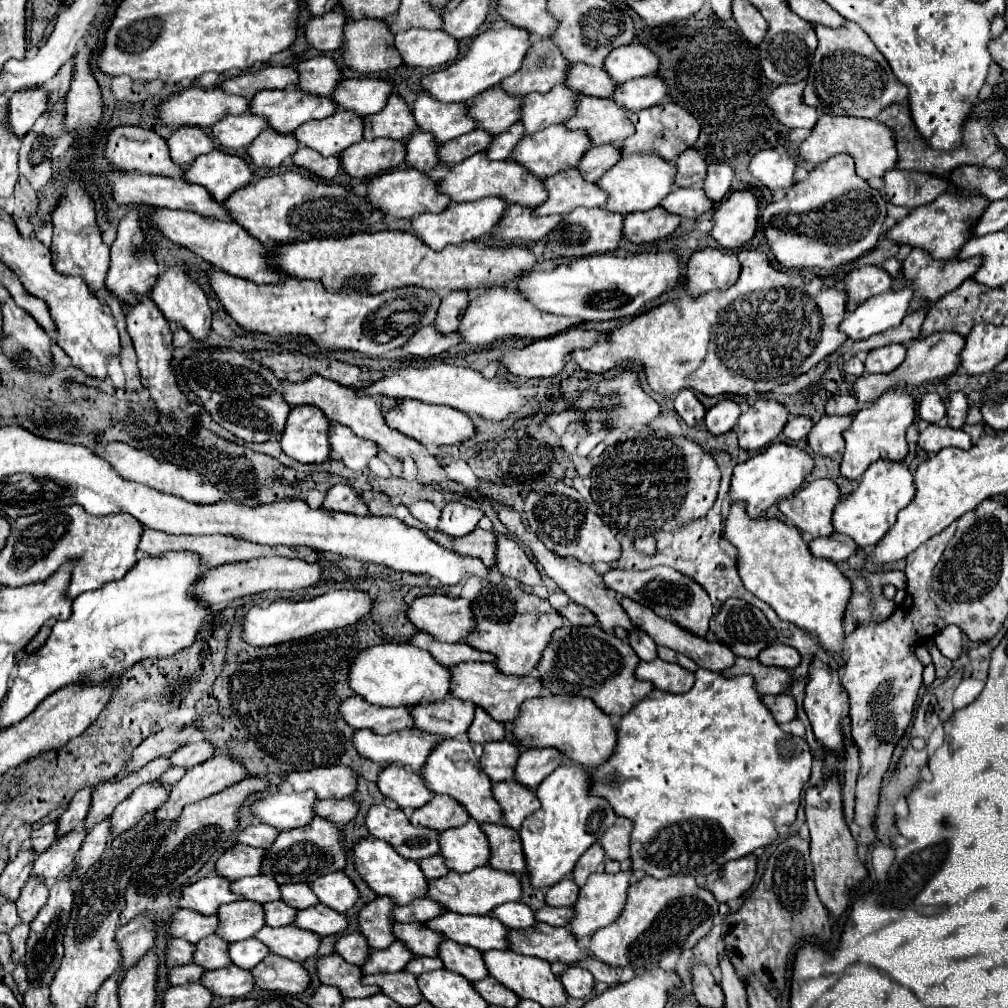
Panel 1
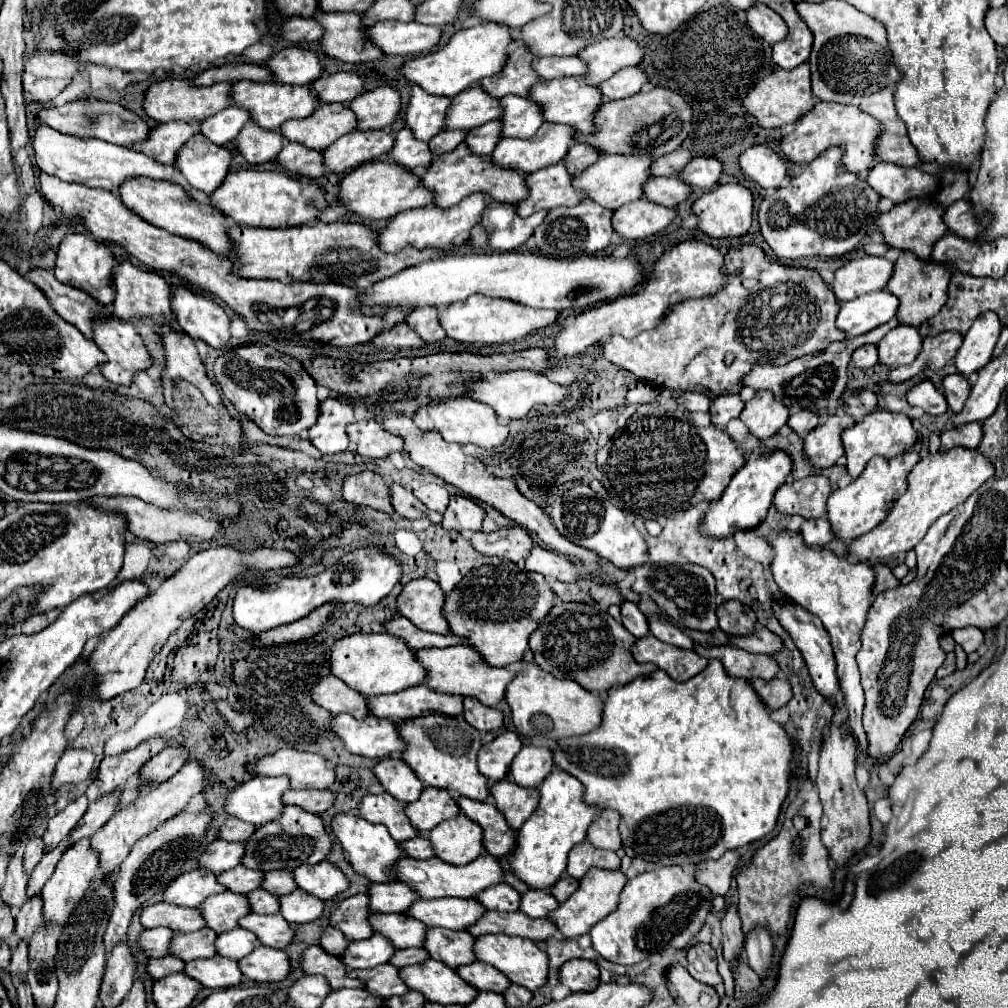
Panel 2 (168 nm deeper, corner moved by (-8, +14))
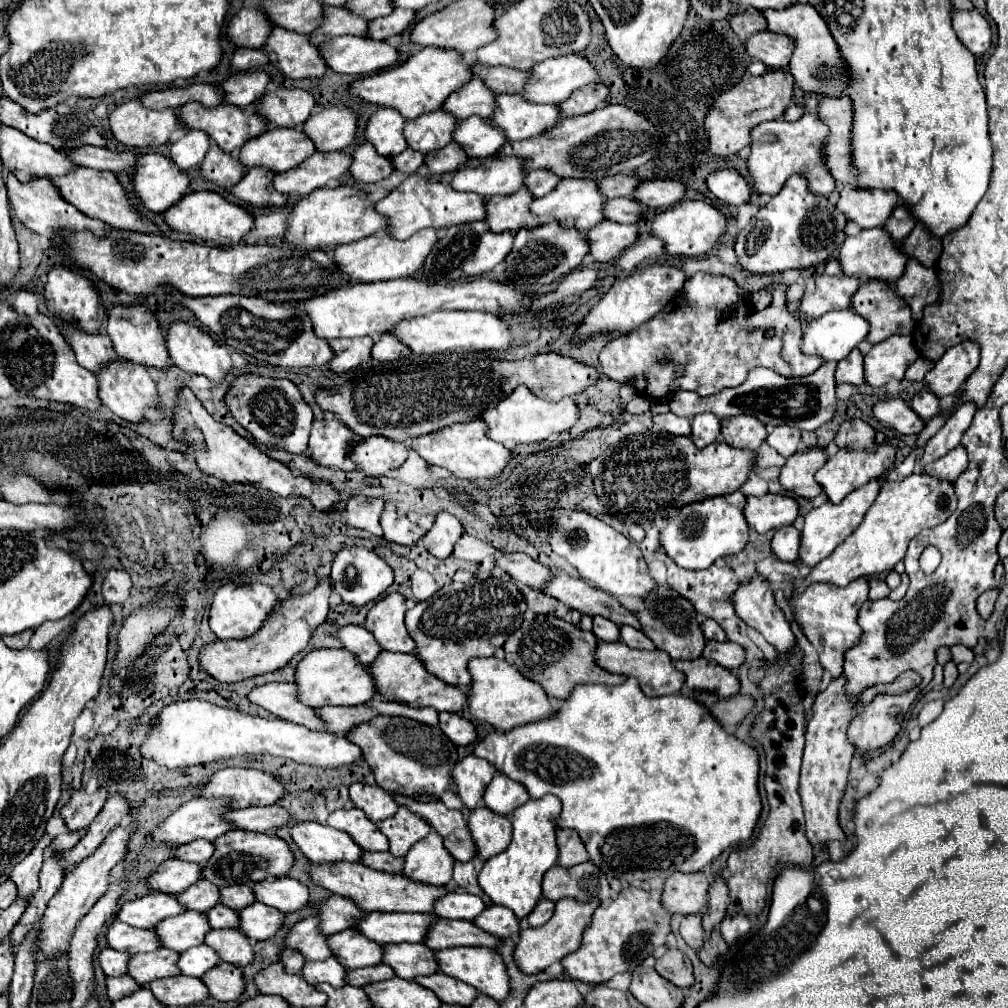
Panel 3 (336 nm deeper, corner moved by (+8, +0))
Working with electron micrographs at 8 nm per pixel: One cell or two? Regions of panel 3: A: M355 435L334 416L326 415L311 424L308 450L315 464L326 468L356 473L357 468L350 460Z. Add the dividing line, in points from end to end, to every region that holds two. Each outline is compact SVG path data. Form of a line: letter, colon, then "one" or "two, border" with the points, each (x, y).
A: one

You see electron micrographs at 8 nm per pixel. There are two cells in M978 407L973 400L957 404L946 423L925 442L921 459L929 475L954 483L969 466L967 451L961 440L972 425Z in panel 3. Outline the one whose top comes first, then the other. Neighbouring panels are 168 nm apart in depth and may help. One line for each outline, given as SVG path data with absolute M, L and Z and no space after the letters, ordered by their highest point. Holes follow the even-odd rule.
M973 400L956 405L951 416L947 417L946 423L925 442L924 455L921 457L924 466L938 460L950 452L951 448L956 448L957 444L961 443L964 432L972 425L978 407Z
M960 443L957 444L956 448L951 448L946 455L927 465L926 472L929 475L936 476L936 478L942 478L954 483L960 473L964 472L968 466L969 461L966 448Z

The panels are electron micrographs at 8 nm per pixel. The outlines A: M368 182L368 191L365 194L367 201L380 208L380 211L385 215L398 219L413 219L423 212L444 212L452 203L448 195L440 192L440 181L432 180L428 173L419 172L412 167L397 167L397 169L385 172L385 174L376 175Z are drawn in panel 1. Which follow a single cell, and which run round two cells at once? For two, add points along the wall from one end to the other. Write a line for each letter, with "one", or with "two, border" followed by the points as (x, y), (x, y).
A: one

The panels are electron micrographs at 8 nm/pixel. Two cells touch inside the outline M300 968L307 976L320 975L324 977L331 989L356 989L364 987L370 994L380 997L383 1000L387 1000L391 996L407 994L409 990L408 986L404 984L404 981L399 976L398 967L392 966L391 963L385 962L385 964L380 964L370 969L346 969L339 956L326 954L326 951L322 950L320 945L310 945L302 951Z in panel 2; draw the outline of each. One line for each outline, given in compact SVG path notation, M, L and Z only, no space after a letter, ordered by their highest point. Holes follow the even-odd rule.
M320 945L307 946L302 951L300 968L305 975L320 975L328 981L331 989L362 988L364 982L347 976L347 969L339 956L331 956L322 950Z
M385 962L370 969L347 969L347 976L364 982L364 989L383 1000L408 993L408 986L399 976L399 969Z

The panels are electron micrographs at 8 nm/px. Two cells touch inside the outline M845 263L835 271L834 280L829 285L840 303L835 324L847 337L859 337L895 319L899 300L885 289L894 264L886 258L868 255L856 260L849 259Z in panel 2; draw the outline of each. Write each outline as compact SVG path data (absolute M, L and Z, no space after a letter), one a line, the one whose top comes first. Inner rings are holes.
M868 255L856 260L849 259L845 263L835 271L834 280L829 285L839 303L885 289L894 266L886 258Z
M888 289L876 290L846 302L840 303L840 311L837 314L837 329L845 332L847 337L859 337L895 319L898 310L899 300L895 294L890 294Z

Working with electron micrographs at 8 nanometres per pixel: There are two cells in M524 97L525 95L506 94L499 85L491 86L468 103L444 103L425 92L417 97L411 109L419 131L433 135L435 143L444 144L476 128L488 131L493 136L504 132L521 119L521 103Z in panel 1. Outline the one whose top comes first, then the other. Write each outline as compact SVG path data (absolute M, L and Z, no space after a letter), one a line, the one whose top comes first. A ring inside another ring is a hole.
M491 86L467 103L468 115L477 123L477 128L493 136L510 128L521 119L521 103L525 95L509 95L501 86Z
M425 92L417 97L411 109L419 131L433 135L435 143L448 143L477 128L468 115L467 103L444 103Z

